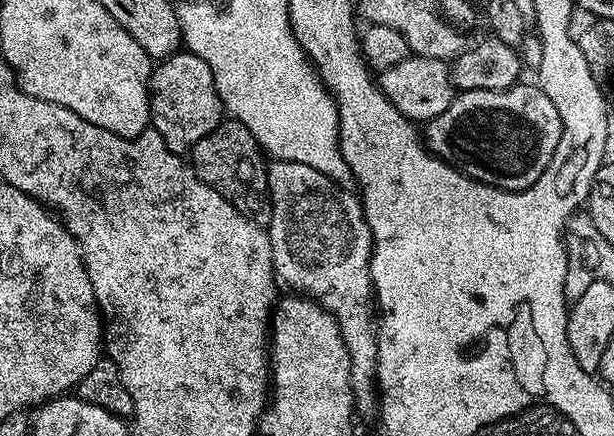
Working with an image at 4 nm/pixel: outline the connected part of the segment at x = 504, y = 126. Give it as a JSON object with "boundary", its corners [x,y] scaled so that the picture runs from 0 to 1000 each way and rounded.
{"boundary":[[[839,193],[826,206],[751,209],[717,266],[692,282],[694,342],[764,408],[816,436],[852,436],[873,422],[886,385],[893,385],[906,339],[915,333],[915,268],[906,257],[906,239],[899,239],[875,195],[850,195]]]}

